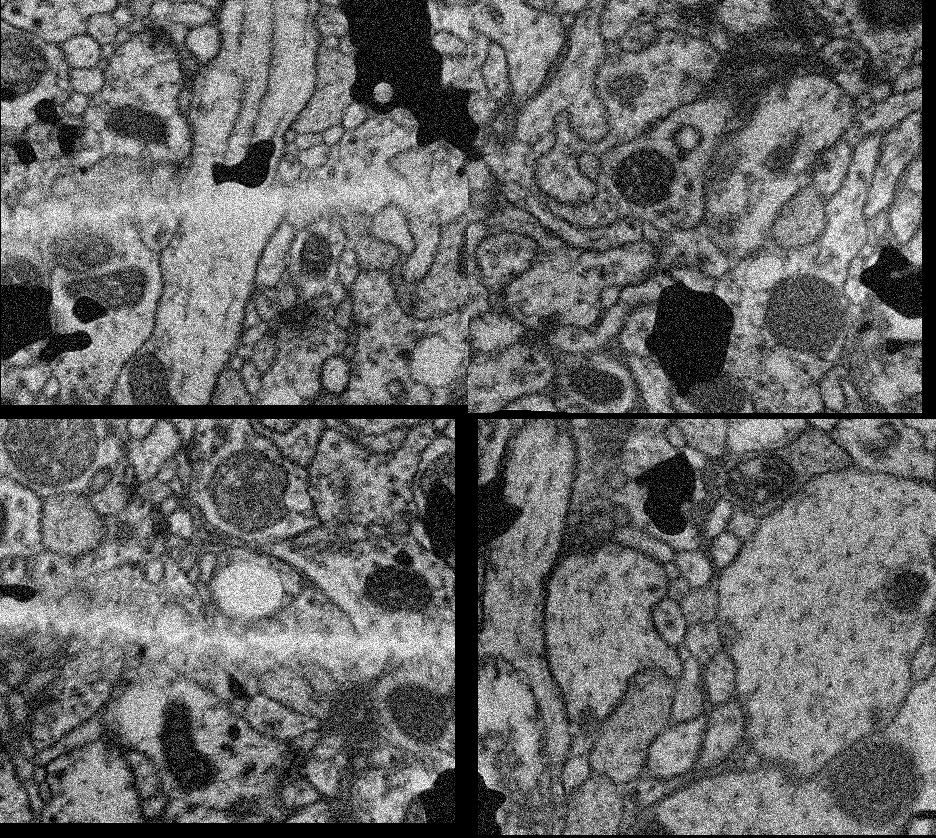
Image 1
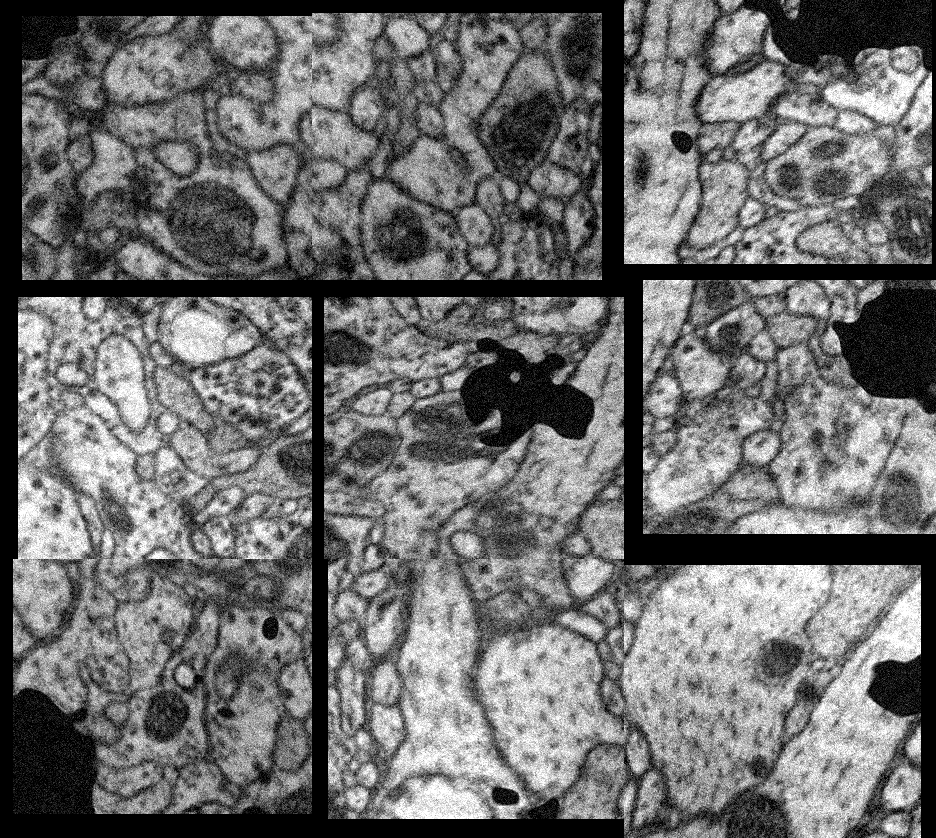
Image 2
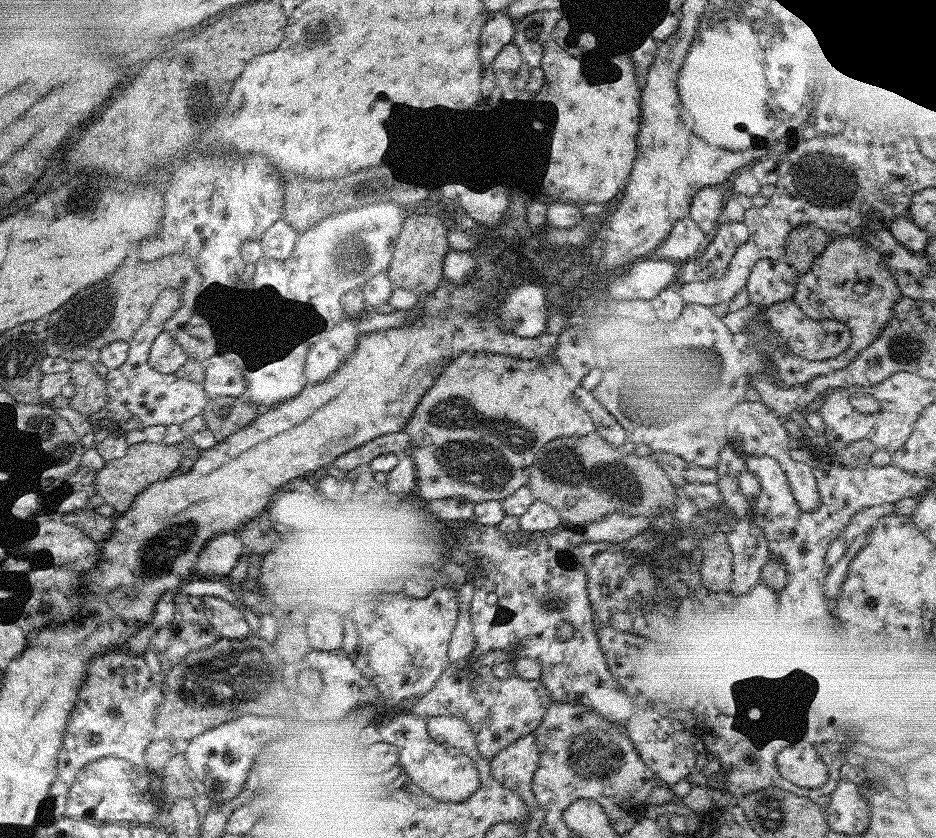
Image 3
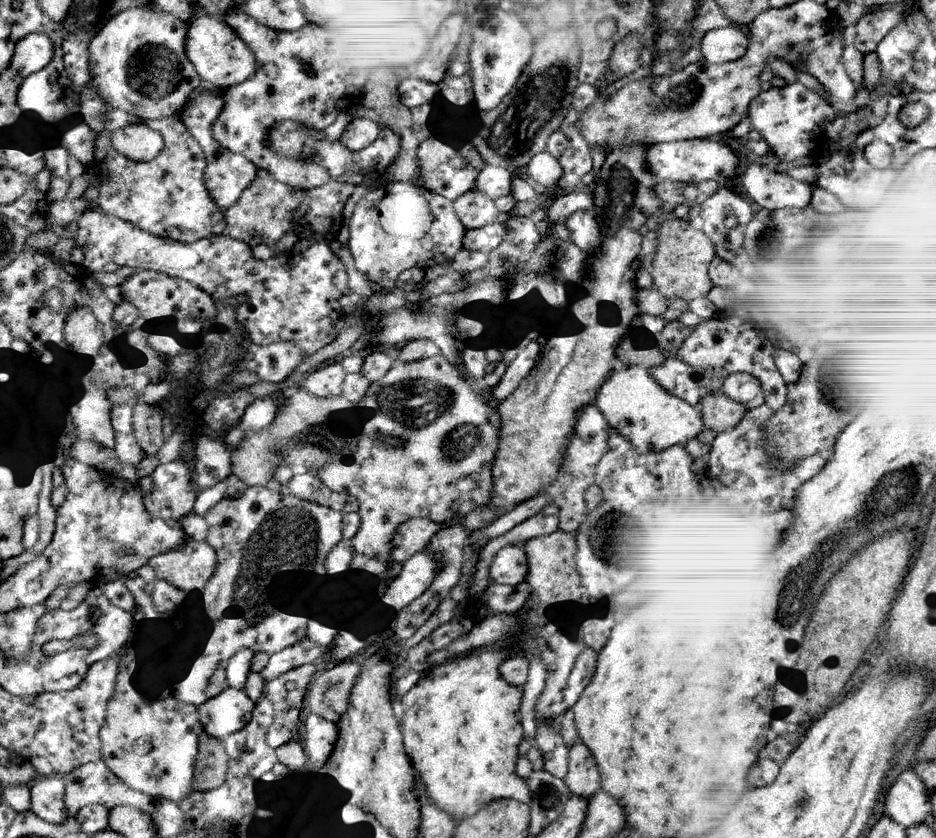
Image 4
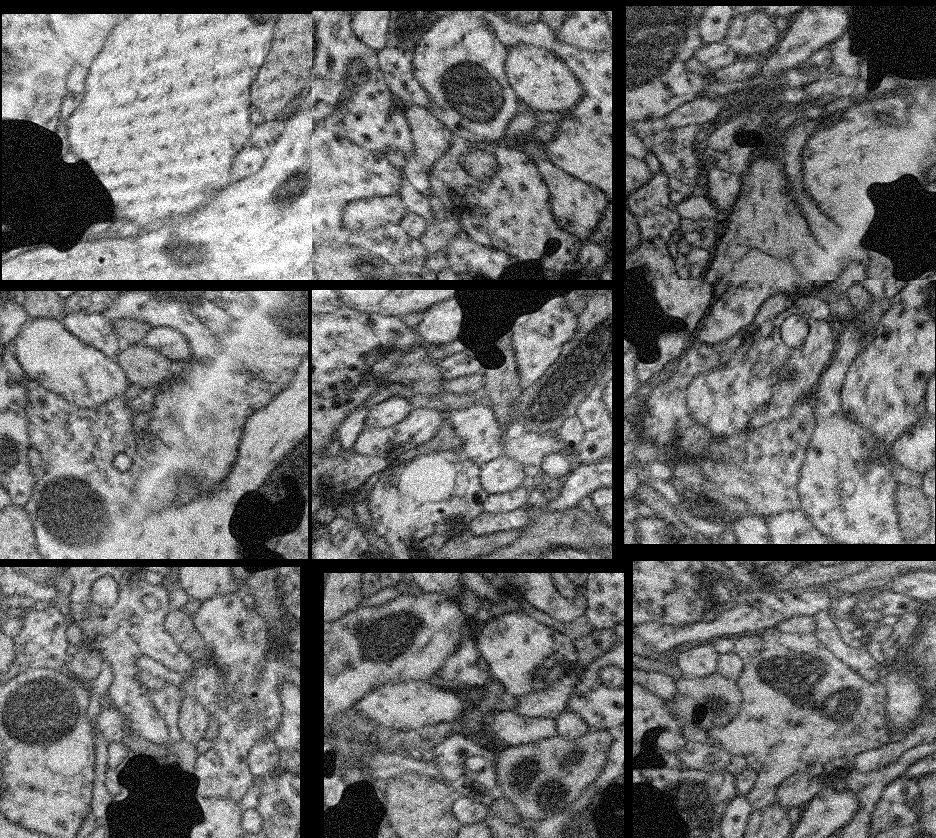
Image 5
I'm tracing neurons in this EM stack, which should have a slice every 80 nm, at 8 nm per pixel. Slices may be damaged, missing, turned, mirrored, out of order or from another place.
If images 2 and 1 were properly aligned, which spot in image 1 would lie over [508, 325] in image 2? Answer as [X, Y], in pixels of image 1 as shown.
[94, 142]

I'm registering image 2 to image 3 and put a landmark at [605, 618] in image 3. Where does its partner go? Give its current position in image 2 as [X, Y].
[271, 357]

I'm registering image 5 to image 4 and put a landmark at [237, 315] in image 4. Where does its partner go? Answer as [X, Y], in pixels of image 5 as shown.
[271, 592]

